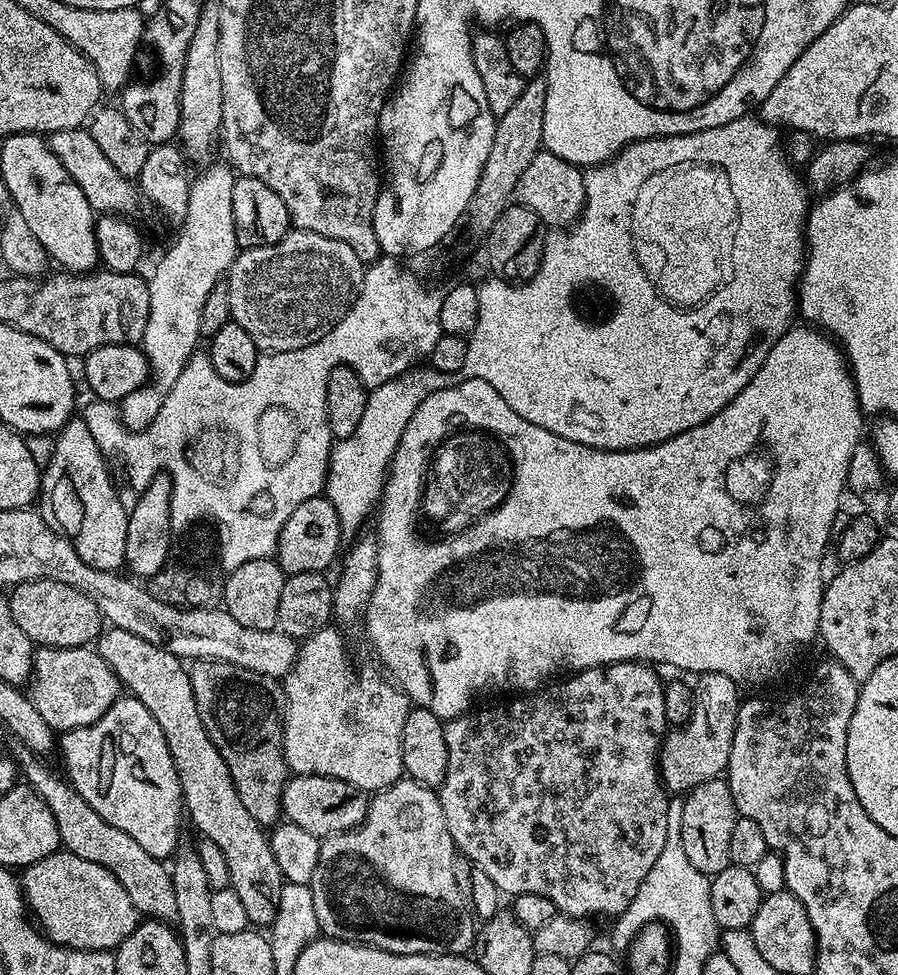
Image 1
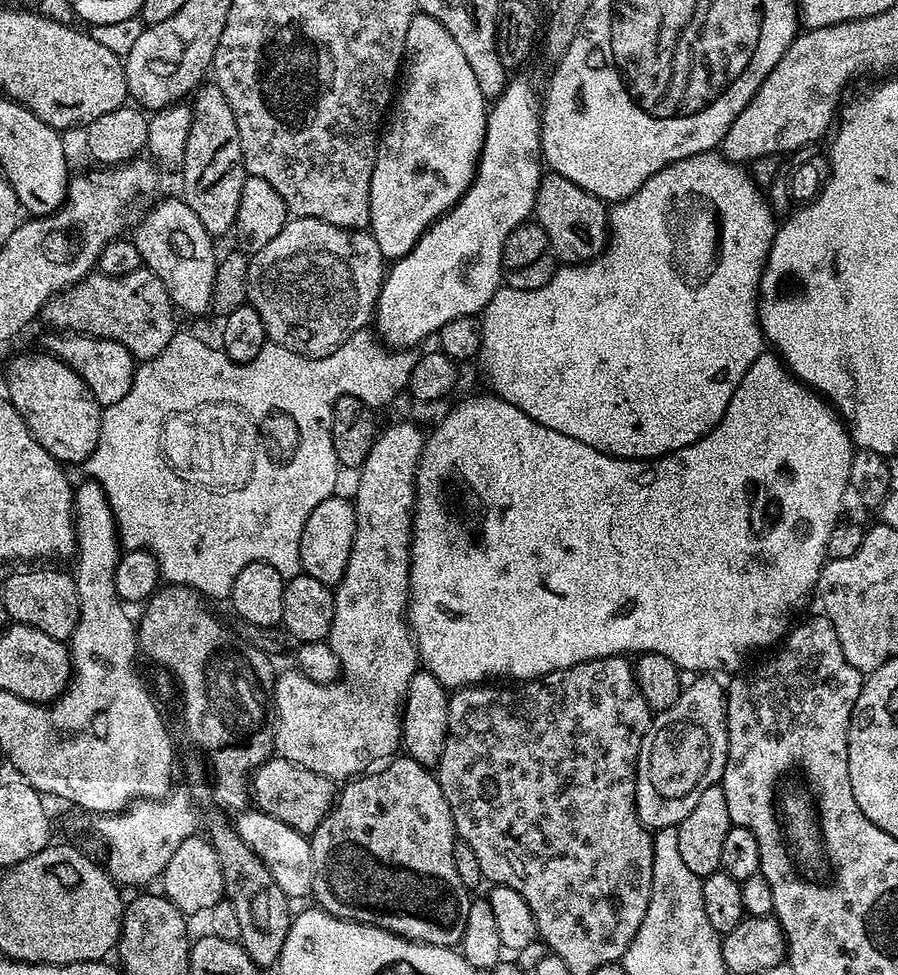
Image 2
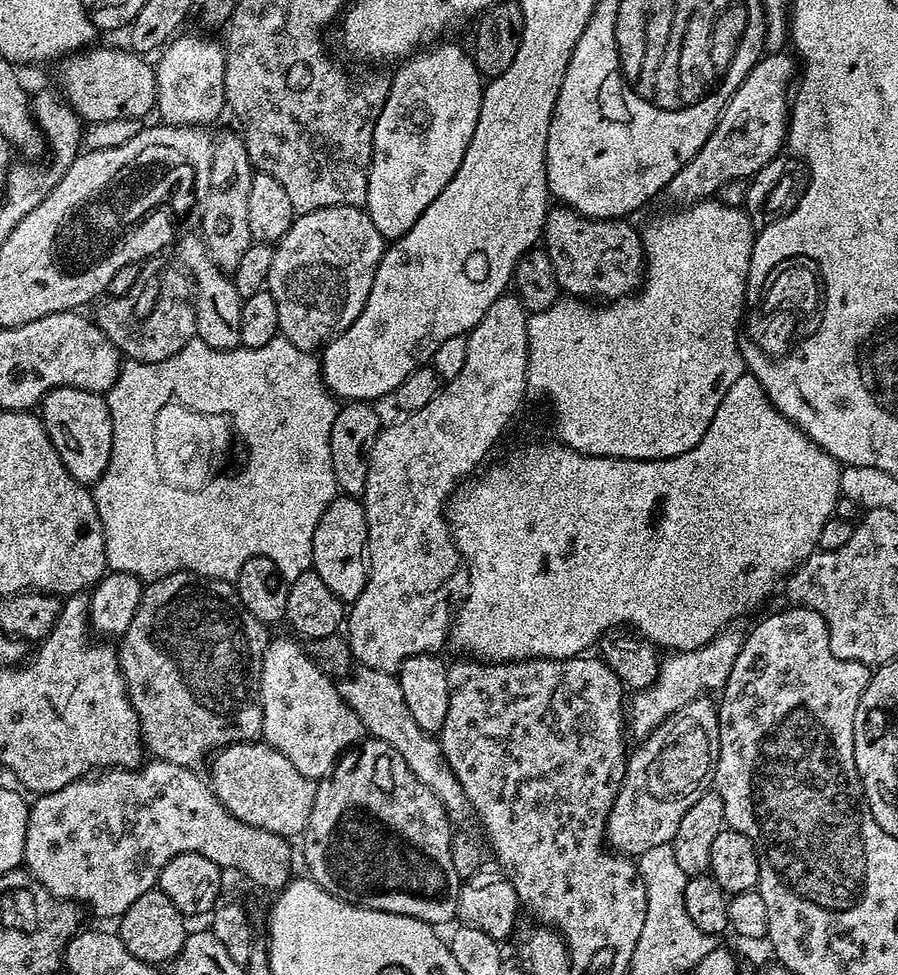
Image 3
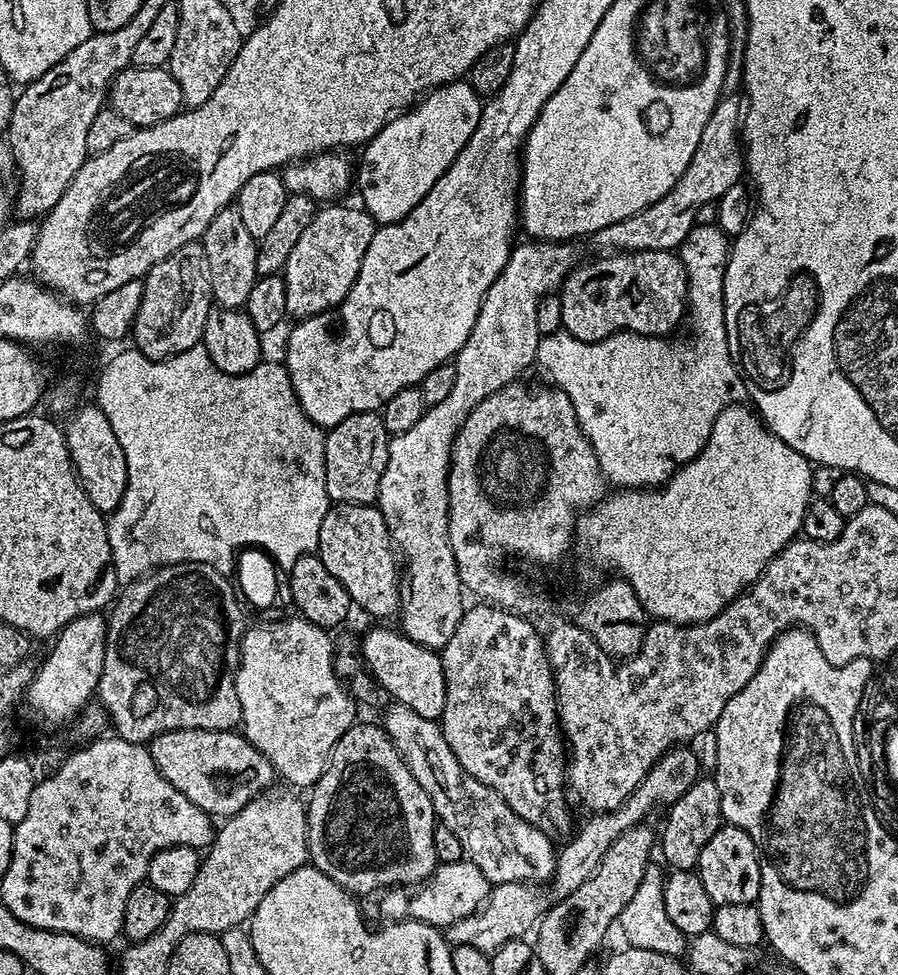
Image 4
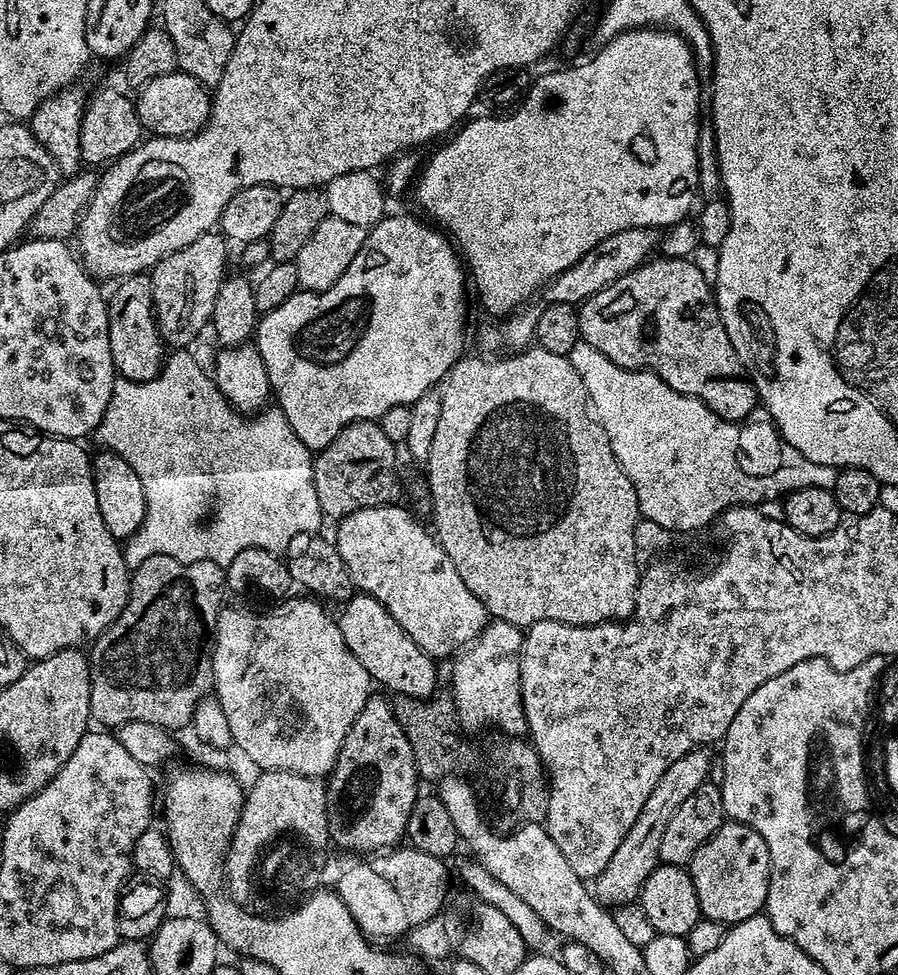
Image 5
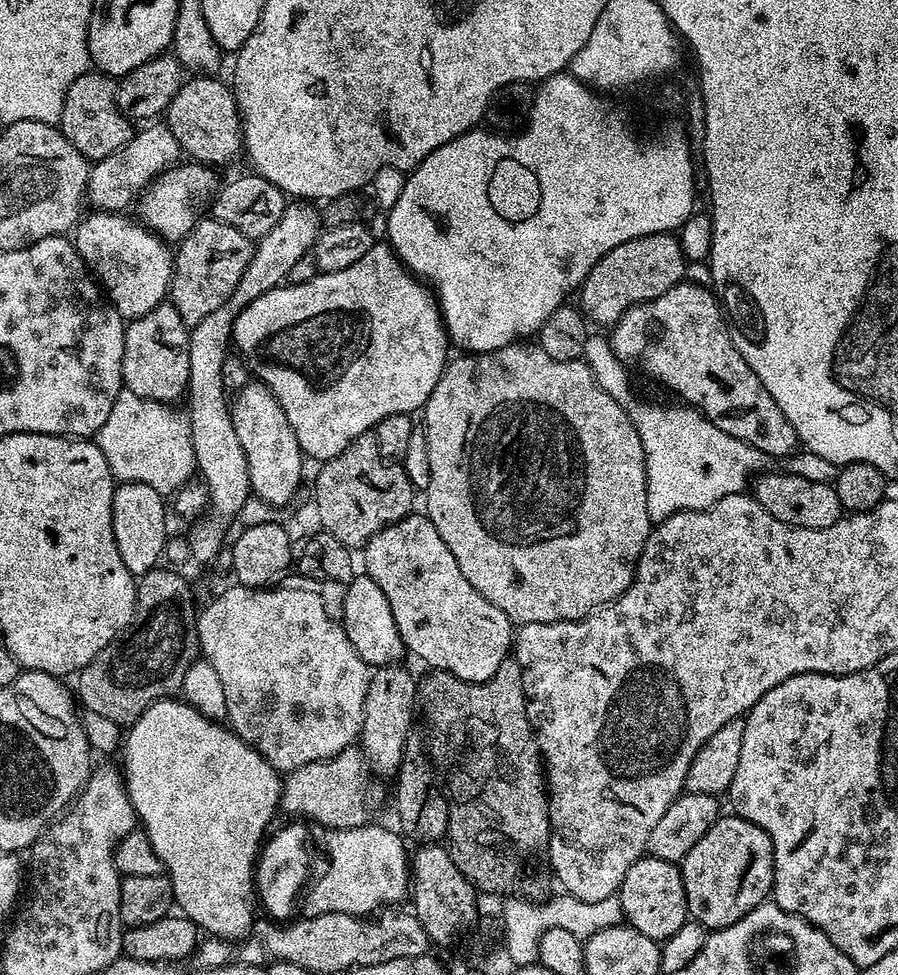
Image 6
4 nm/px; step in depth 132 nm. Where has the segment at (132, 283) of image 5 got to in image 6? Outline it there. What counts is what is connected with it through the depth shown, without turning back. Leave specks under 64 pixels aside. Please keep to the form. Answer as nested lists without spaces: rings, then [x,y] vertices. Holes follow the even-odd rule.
[[[171,302],[160,303],[146,314],[136,319],[129,319],[124,329],[124,349],[122,350],[122,374],[124,388],[147,400],[173,402],[185,395],[190,378],[190,338],[189,325],[182,322],[182,314]]]

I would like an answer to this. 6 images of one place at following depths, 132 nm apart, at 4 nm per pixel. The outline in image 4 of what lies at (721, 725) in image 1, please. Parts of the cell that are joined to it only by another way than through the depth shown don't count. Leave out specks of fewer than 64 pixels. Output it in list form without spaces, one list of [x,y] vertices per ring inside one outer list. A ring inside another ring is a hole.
[[[677,746],[664,753],[658,763],[648,772],[648,776],[630,794],[630,798],[622,806],[612,812],[602,812],[591,815],[584,826],[567,841],[568,844],[556,853],[556,869],[552,872],[552,879],[546,886],[540,882],[506,882],[495,885],[483,904],[476,912],[468,917],[458,918],[446,929],[446,939],[452,948],[458,946],[474,946],[474,950],[494,953],[506,942],[527,937],[539,925],[540,917],[552,907],[556,901],[574,894],[586,878],[598,870],[602,858],[611,850],[614,841],[626,834],[626,830],[643,825],[644,820],[655,808],[667,809],[694,782],[701,779],[700,760],[691,752],[691,747]],[[580,832],[580,833],[579,833]],[[532,928],[532,929],[531,929]]]

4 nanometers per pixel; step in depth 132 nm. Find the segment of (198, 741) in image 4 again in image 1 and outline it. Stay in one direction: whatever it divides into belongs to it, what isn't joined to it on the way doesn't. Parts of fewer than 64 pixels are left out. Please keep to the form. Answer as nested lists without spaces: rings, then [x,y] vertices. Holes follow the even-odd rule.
[[[297,776],[284,781],[284,793],[280,799],[282,816],[289,824],[302,826],[310,834],[327,838],[356,828],[366,818],[369,797],[360,789],[329,776]]]

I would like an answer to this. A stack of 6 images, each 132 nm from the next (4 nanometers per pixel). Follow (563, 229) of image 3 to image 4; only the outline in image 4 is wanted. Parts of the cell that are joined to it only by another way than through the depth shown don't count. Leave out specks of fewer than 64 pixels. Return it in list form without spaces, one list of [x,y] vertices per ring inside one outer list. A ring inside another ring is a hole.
[[[642,250],[604,254],[600,260],[581,263],[564,279],[558,295],[562,302],[561,329],[582,342],[598,342],[615,332],[633,332],[643,336],[671,337],[680,323],[685,323],[688,310],[688,275],[675,251]]]

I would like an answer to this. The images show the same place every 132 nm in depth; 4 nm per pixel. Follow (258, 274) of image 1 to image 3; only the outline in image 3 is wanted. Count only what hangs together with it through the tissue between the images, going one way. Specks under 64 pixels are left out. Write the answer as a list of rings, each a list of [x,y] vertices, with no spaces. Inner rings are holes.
[[[330,206],[322,210],[299,213],[296,219],[292,221],[290,230],[286,230],[284,237],[281,240],[277,240],[272,249],[274,262],[270,262],[270,274],[268,275],[268,282],[266,285],[266,291],[272,295],[274,302],[278,305],[279,335],[283,337],[283,339],[291,342],[294,346],[298,346],[298,350],[315,353],[317,350],[323,349],[324,345],[329,344],[333,338],[349,328],[358,318],[358,314],[362,314],[362,310],[366,306],[366,298],[370,298],[370,286],[374,286],[374,274],[378,270],[378,262],[382,258],[385,247],[386,241],[384,235],[380,233],[378,226],[374,226],[374,222],[368,216],[364,208]]]

